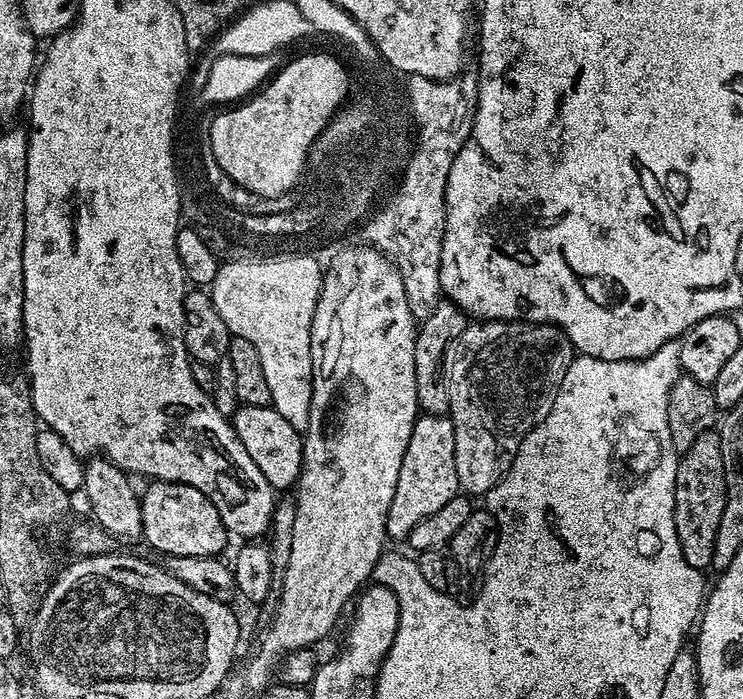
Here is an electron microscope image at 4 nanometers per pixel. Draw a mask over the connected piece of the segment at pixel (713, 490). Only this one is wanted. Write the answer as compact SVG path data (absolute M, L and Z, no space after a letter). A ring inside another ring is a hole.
M715 431L703 432L686 450L676 465L676 493L674 494L674 526L678 542L682 546L682 558L690 566L701 570L712 567L714 537L718 535L718 522L722 522L722 510L726 506L726 478L722 466L720 437Z

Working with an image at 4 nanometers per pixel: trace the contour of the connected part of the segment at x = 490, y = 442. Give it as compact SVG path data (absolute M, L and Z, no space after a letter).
M486 320L469 323L460 336L453 338L444 351L444 374L450 394L448 415L454 426L454 466L465 493L486 494L500 481L514 462L521 440L550 414L550 406L554 406L554 398L572 359L574 349L568 337L551 324Z

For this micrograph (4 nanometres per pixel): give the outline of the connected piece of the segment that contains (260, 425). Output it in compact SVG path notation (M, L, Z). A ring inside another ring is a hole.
M240 406L230 417L230 423L238 442L242 442L246 454L250 454L250 462L262 472L262 478L266 478L269 486L274 490L291 489L300 478L304 453L304 442L298 429L290 426L290 422L271 406Z

